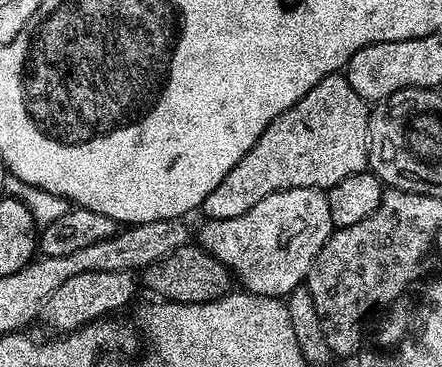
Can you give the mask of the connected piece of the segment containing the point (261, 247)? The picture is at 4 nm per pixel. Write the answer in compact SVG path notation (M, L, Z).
M315 187L303 189L287 189L279 193L271 193L271 197L263 197L259 205L247 209L239 217L226 219L205 219L201 232L196 232L195 239L199 246L211 257L219 260L230 276L242 283L244 290L251 295L266 295L272 299L288 297L295 288L308 280L309 270L313 267L319 249L328 241L335 228L331 221L329 197L324 190Z

